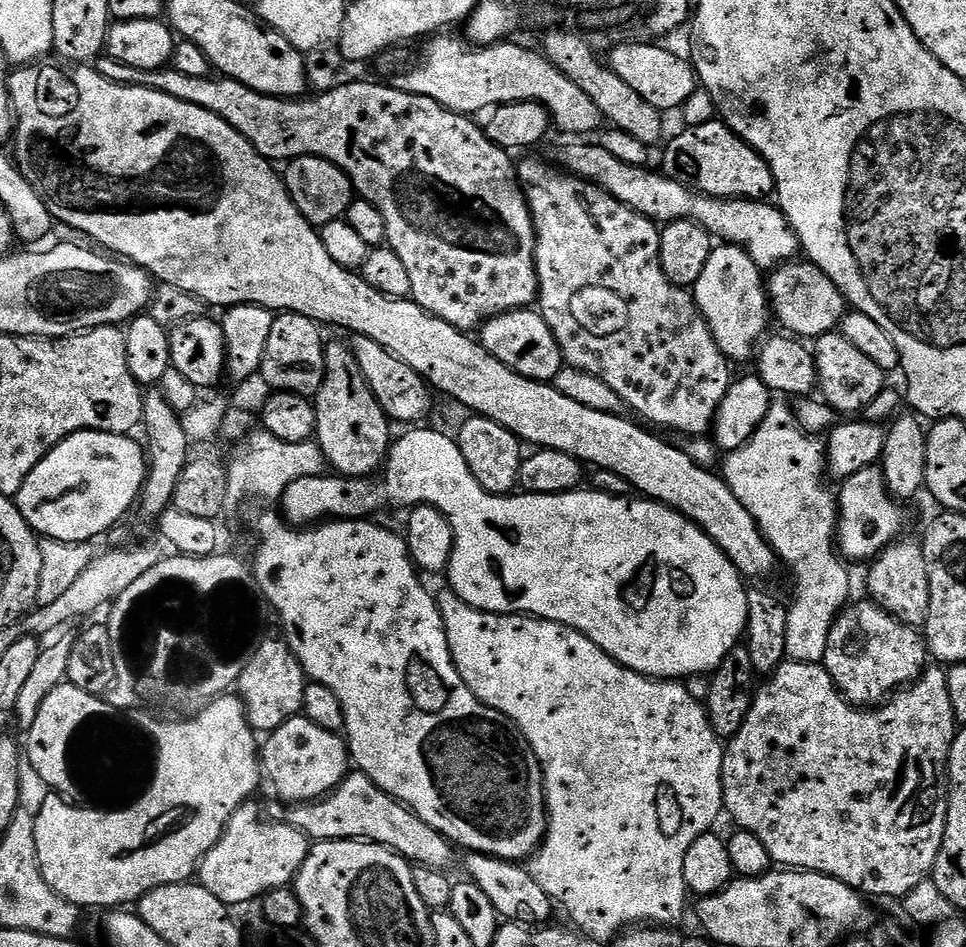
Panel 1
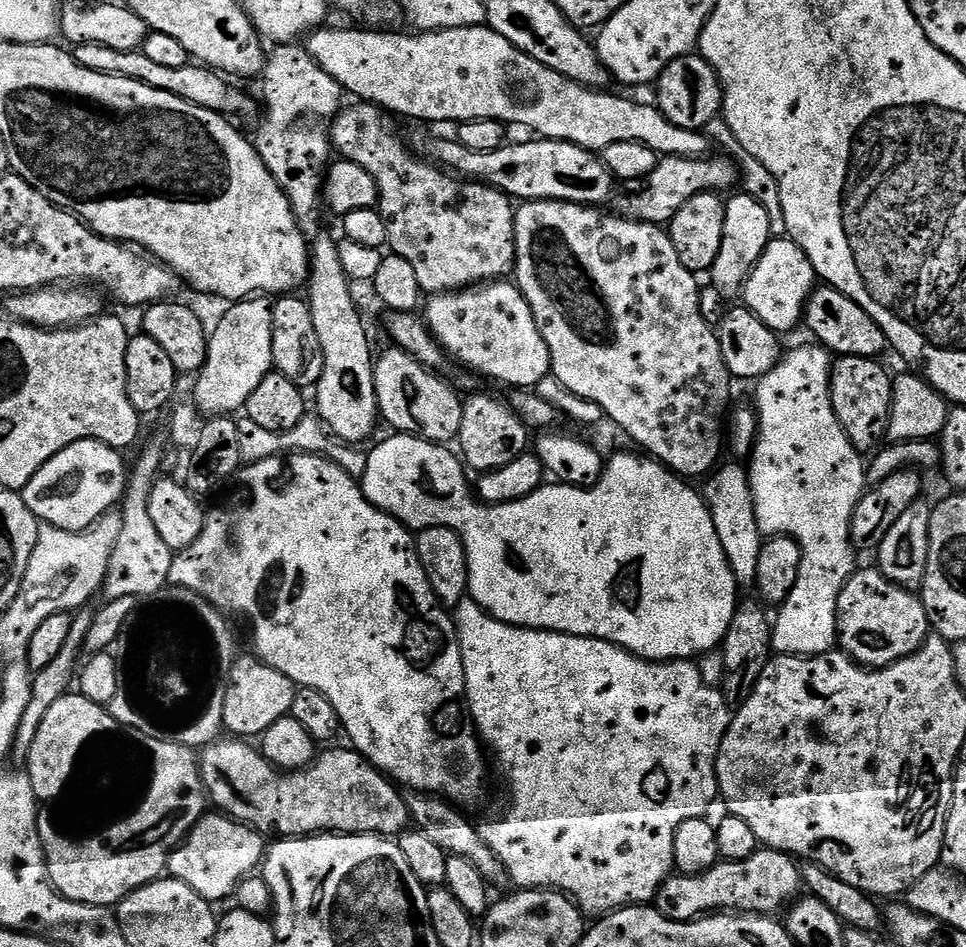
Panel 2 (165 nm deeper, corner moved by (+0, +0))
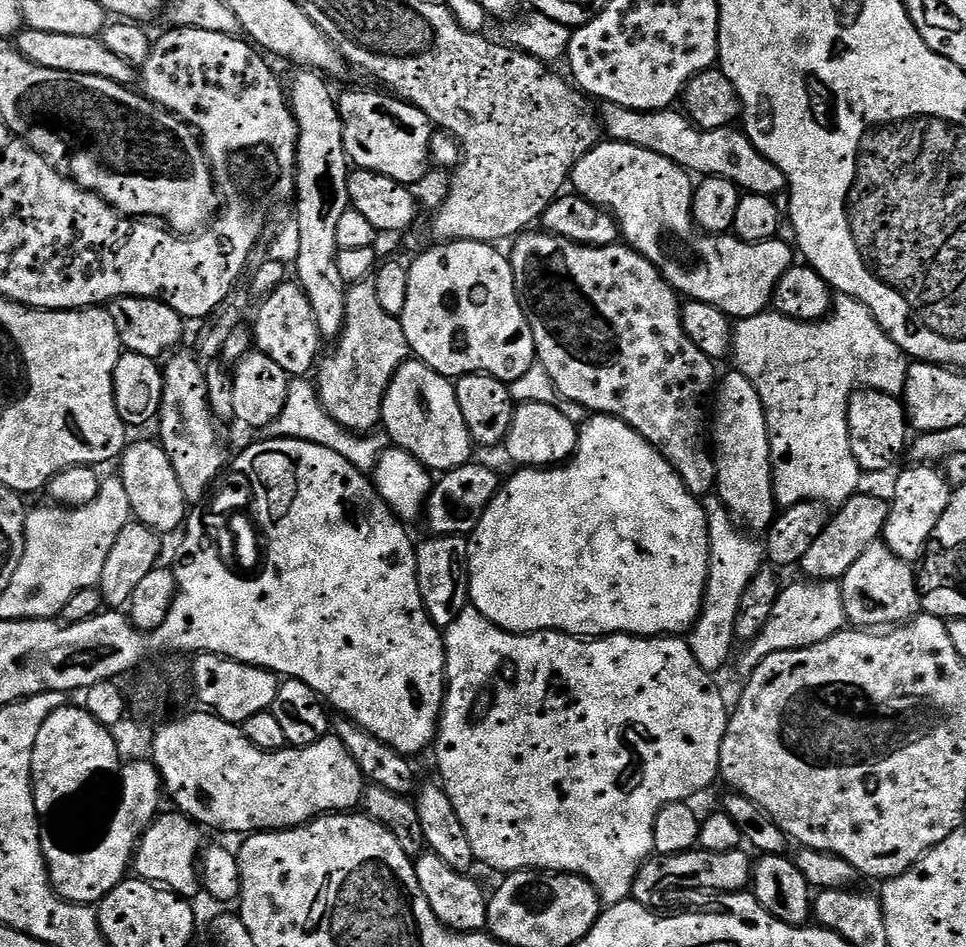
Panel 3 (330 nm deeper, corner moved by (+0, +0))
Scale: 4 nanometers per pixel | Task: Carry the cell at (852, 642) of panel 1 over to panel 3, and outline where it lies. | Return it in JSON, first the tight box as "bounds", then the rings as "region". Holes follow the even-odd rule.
{"bounds":[839,542,921,630],"region":[[[883,542],[866,546],[858,562],[846,570],[839,586],[844,599],[844,615],[853,629],[884,630],[889,626],[906,624],[921,615],[918,576],[913,565],[898,558],[898,554]]]}

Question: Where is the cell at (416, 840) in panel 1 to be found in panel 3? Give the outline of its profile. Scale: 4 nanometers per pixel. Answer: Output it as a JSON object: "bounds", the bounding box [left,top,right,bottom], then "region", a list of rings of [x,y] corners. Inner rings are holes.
{"bounds":[151,710,366,834],"region":[[[199,710],[193,716],[188,716],[185,720],[176,720],[173,724],[168,724],[164,729],[155,733],[153,742],[151,763],[156,765],[156,769],[160,771],[163,791],[173,800],[175,807],[179,811],[187,814],[197,824],[205,829],[217,828],[220,832],[244,832],[243,834],[255,834],[258,832],[275,832],[285,828],[299,828],[302,824],[308,824],[318,816],[325,814],[348,814],[353,810],[361,807],[364,799],[364,790],[366,781],[362,770],[358,766],[358,762],[354,762],[354,758],[350,758],[350,750],[346,750],[346,746],[342,741],[336,739],[335,735],[329,734],[323,740],[314,742],[305,748],[293,748],[285,746],[278,752],[267,752],[258,746],[254,746],[254,742],[250,742],[250,738],[246,738],[243,727],[226,722],[221,716],[213,716],[207,710]]]}

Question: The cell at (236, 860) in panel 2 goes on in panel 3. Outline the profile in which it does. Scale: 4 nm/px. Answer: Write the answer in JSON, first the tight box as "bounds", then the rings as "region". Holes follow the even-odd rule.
{"bounds":[134,810,202,898],"region":[[[179,810],[171,811],[157,815],[151,826],[144,831],[143,838],[136,845],[134,872],[139,879],[146,880],[149,884],[163,886],[178,896],[193,898],[202,892],[202,876],[198,871],[202,860],[202,828],[187,814]]]}

